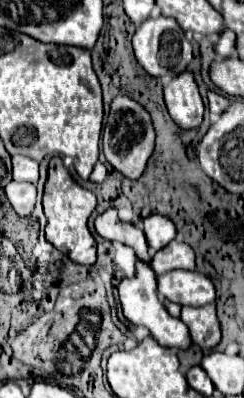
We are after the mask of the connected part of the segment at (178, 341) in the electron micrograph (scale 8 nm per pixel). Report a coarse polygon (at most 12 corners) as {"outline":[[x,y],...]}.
{"outline":[[137,260],[121,278],[123,316],[161,346],[187,348],[187,326],[157,298],[157,276]]}

